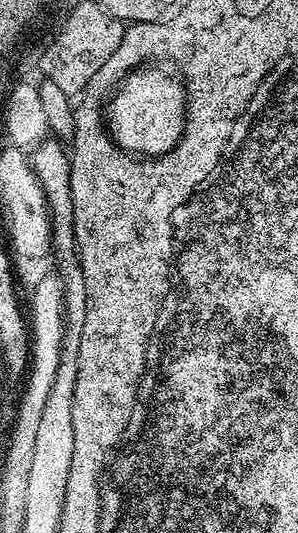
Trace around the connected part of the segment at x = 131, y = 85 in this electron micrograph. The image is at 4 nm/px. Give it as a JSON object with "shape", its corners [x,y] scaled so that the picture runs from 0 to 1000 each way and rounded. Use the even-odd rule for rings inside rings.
{"shape":[[[483,122],[426,135],[352,193],[352,236],[372,259],[413,281],[470,295],[567,287],[601,268],[628,223],[628,165],[611,146],[534,126]]]}

